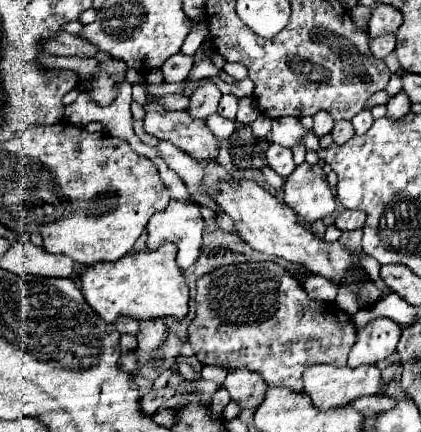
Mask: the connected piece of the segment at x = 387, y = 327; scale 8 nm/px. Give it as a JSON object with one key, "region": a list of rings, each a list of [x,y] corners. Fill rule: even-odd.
{"region":[[[385,317],[371,321],[365,329],[357,331],[357,343],[349,353],[349,367],[359,367],[365,363],[375,363],[389,357],[399,343],[401,327]]]}

